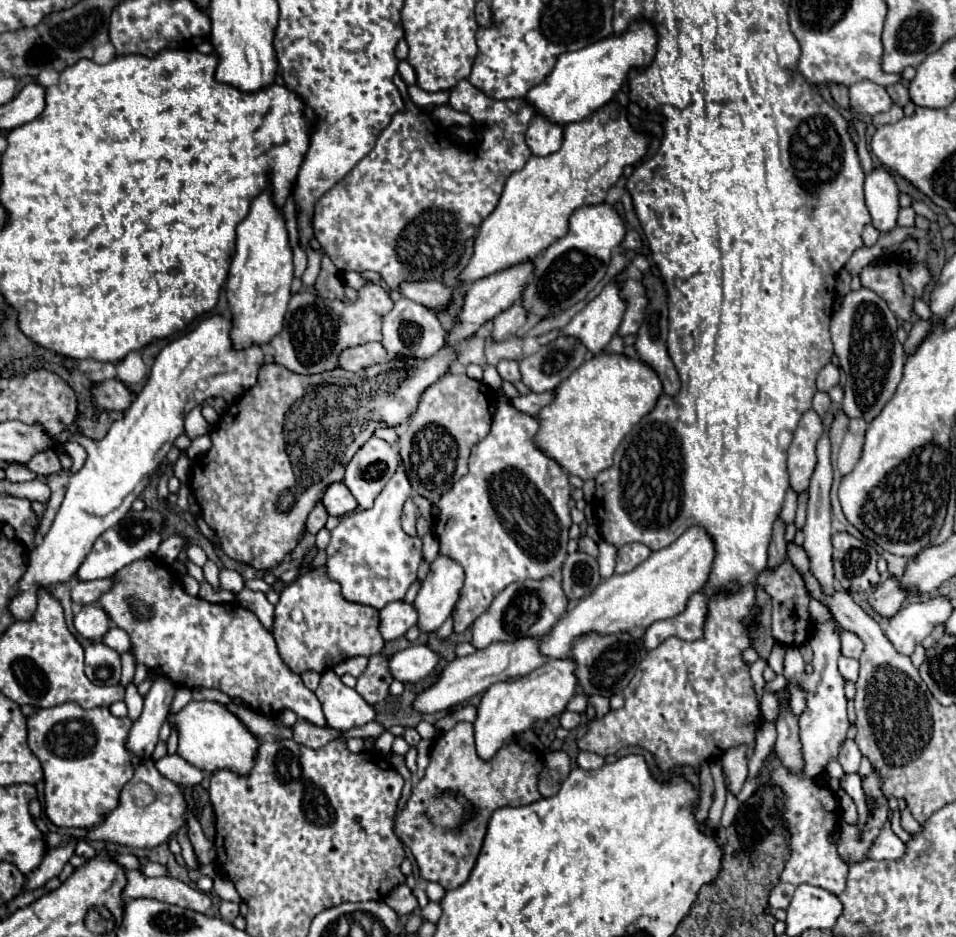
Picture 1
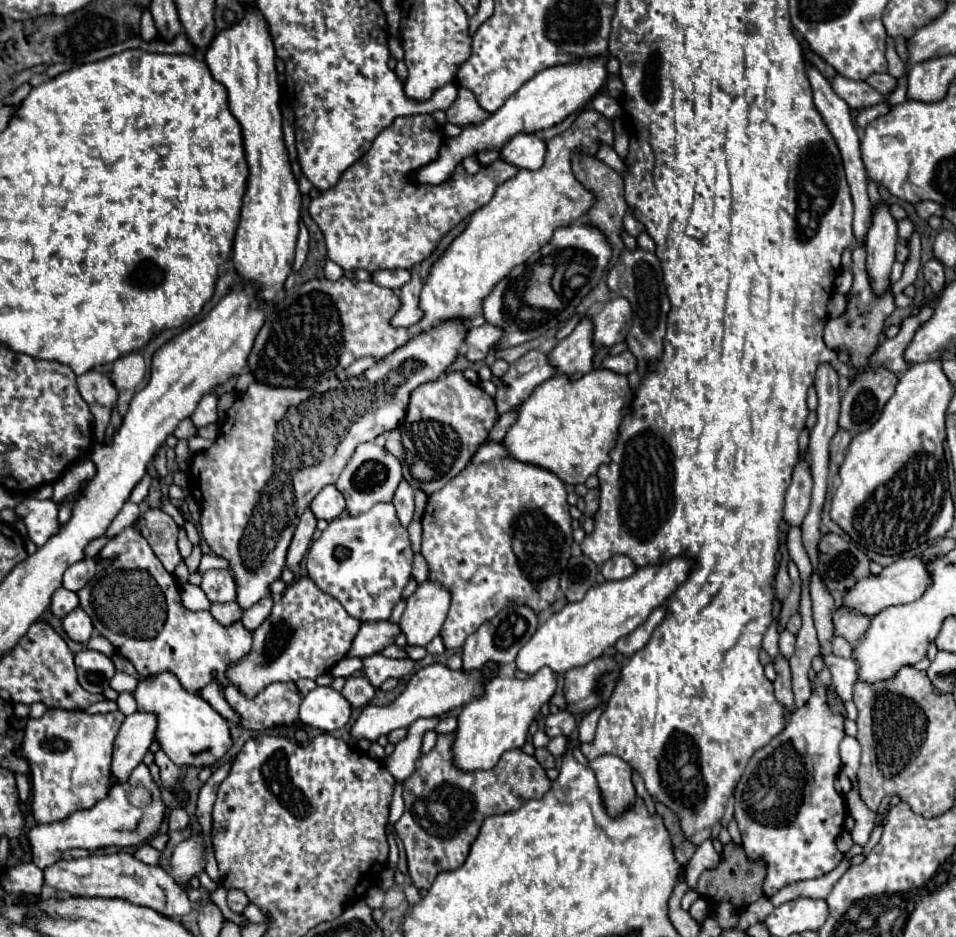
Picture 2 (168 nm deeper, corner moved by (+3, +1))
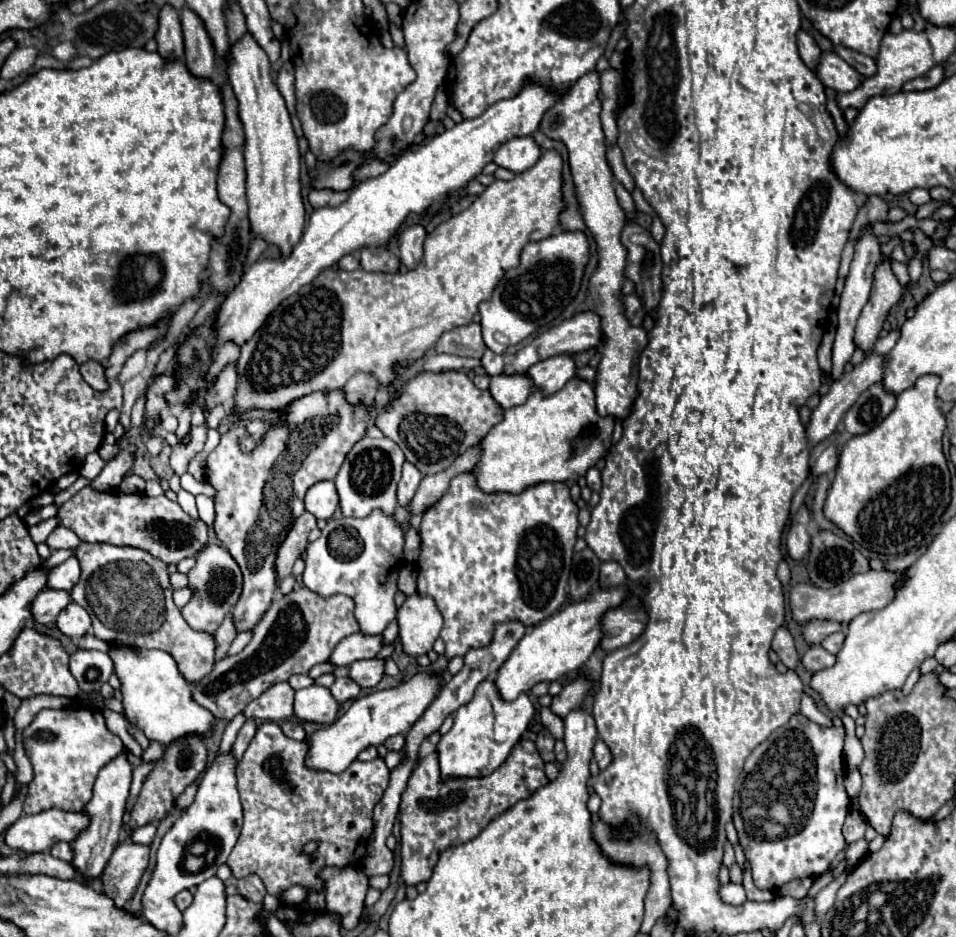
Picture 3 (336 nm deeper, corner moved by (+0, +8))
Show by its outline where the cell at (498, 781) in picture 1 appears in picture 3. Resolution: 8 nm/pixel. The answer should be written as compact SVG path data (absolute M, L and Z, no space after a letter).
M524 740L514 746L506 762L484 778L454 778L442 780L438 774L438 756L432 752L418 762L416 770L408 778L408 786L402 792L400 824L402 824L402 848L400 848L400 878L406 886L428 882L432 868L438 862L442 850L468 842L480 834L480 830L496 816L506 812L518 800L530 798L538 788L546 786L544 762L536 752L534 742Z

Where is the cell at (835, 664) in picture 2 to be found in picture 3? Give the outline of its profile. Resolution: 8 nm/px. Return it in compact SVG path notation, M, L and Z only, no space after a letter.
M810 646L810 648L804 652L804 656L802 656L804 668L806 668L806 670L812 670L812 672L832 666L834 660L836 660L836 656L830 654L830 652L826 652L822 646Z

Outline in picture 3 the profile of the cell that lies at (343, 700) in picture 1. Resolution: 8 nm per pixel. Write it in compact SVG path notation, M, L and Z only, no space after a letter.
M308 686L294 694L294 716L302 722L332 724L338 714L338 702L332 698L328 688Z

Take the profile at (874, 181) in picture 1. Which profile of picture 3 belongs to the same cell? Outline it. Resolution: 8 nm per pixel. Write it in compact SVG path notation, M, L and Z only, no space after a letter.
M882 262L874 272L874 286L868 304L864 306L854 334L854 344L864 352L864 356L874 354L874 344L882 332L882 322L888 310L898 302L902 286L890 270L890 262Z

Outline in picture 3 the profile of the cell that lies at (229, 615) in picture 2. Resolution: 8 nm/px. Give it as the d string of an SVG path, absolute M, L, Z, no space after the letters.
M226 616L224 624L218 628L214 640L216 640L216 660L224 658L232 640L236 638L236 630L234 630L234 622L232 622L232 616Z

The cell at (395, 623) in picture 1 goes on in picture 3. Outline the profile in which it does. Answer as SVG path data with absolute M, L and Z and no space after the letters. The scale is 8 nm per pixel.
M360 632L344 638L330 654L328 662L334 666L348 666L356 660L366 660L374 658L382 648L382 638L380 636L364 636Z

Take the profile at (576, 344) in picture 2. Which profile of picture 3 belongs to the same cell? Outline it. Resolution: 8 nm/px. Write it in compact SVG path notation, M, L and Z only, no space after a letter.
M560 354L548 360L536 362L536 366L532 366L532 370L528 370L526 374L532 380L534 388L538 388L544 396L550 396L558 392L570 378L574 378L576 364L572 356Z

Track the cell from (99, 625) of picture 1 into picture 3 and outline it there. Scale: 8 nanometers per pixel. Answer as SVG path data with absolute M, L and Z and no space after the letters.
M70 602L56 618L56 626L62 634L66 634L72 640L82 638L84 634L88 634L90 630L90 616L82 606L76 606L74 602Z

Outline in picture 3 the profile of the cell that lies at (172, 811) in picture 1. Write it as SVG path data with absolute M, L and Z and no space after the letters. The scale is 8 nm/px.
M44 810L40 814L24 814L6 828L4 840L12 850L46 852L56 842L72 842L80 830L88 826L84 812Z

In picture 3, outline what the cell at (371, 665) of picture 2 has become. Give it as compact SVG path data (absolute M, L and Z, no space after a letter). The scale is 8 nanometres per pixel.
M358 660L350 664L350 678L360 688L374 688L384 676L384 660Z

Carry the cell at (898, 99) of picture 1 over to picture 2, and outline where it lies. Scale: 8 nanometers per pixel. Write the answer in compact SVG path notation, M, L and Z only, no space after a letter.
M875 73L875 75L871 75L869 79L867 79L867 83L871 85L871 87L875 87L881 95L889 95L889 93L893 93L893 89L897 89L897 79L895 77L891 77L889 73Z

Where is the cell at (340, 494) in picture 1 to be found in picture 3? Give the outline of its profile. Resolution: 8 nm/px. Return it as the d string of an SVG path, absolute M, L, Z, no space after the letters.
M334 482L314 484L304 496L304 506L314 518L330 520L334 510L338 508L338 494L334 488Z

